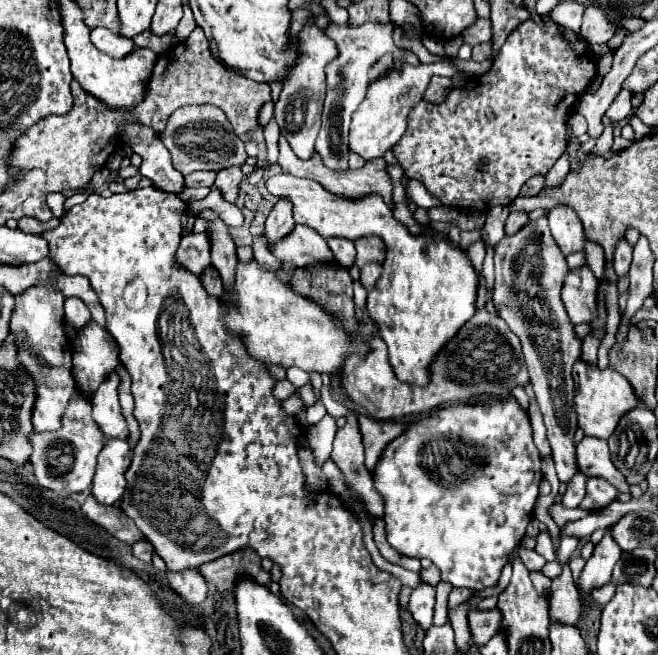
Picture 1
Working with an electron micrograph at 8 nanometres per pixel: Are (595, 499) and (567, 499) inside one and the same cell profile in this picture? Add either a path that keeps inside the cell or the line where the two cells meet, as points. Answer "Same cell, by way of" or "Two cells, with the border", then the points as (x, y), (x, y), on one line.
Two cells, with the border (578, 508), (578, 506), (581, 504), (581, 501), (585, 498), (586, 495), (586, 482), (588, 478)

